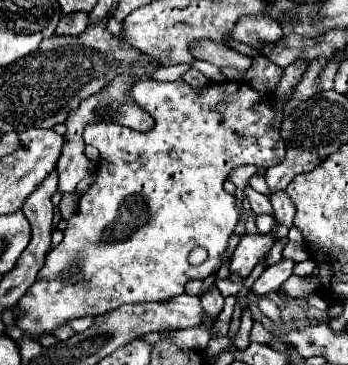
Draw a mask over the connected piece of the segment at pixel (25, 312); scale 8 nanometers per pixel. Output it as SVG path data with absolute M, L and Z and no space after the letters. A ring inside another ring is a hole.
M299 60L291 66L285 68L283 76L281 76L281 82L277 86L277 90L273 94L259 94L257 90L253 90L249 84L245 82L221 82L221 84L213 84L213 86L207 86L203 90L193 90L189 84L185 84L183 80L179 82L157 82L157 80L143 80L143 82L137 82L129 94L133 98L135 104L139 104L147 114L151 114L155 118L155 126L149 130L149 132L137 132L137 130L131 130L131 128L125 128L121 124L115 124L115 122L93 122L93 124L87 124L85 126L85 132L83 132L83 140L85 144L91 144L95 148L99 148L101 152L101 158L99 158L99 176L93 184L93 188L89 188L87 194L83 194L79 198L79 206L77 206L77 212L67 220L67 228L65 228L65 238L59 246L51 248L51 252L47 254L47 260L45 260L45 266L41 268L39 278L27 292L25 296L19 300L19 310L21 310L21 316L17 318L17 328L21 328L23 332L27 332L29 336L33 336L35 340L39 340L39 336L43 334L51 334L55 332L59 326L65 326L69 320L73 318L81 318L81 316L99 316L99 314L105 314L105 312L111 312L115 308L119 308L121 304L127 304L127 302L163 302L163 300L169 300L173 296L179 296L183 292L183 286L187 280L191 278L199 278L199 280L205 280L207 276L211 276L213 272L219 270L221 266L221 256L223 252L227 250L227 240L229 236L233 234L237 222L239 222L239 210L237 210L237 204L235 204L235 198L229 196L225 190L223 190L223 182L227 180L227 174L237 168L237 166L243 166L243 164L255 164L255 166L275 166L283 160L285 156L285 146L283 146L283 140L279 136L279 130L271 126L273 122L273 102L277 98L281 98L283 94L291 94L295 90L295 86L299 84L303 72L307 70L307 62ZM193 246L203 246L207 252L209 252L209 258L207 262L199 264L199 266L189 266L187 262L187 256L189 252L193 250Z

